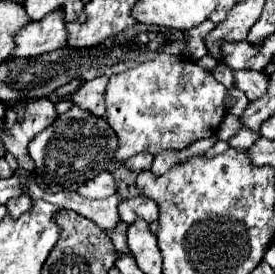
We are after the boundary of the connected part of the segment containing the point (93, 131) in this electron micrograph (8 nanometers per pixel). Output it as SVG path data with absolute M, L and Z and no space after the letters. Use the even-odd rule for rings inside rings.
M72 105L70 111L56 117L52 125L40 131L28 145L30 159L34 161L34 181L42 185L50 193L58 191L76 191L88 179L100 175L102 171L110 171L114 165L122 165L128 171L142 171L152 167L152 155L140 153L122 163L114 161L114 153L118 149L118 137L114 129L108 125L106 117L96 117L94 113Z

